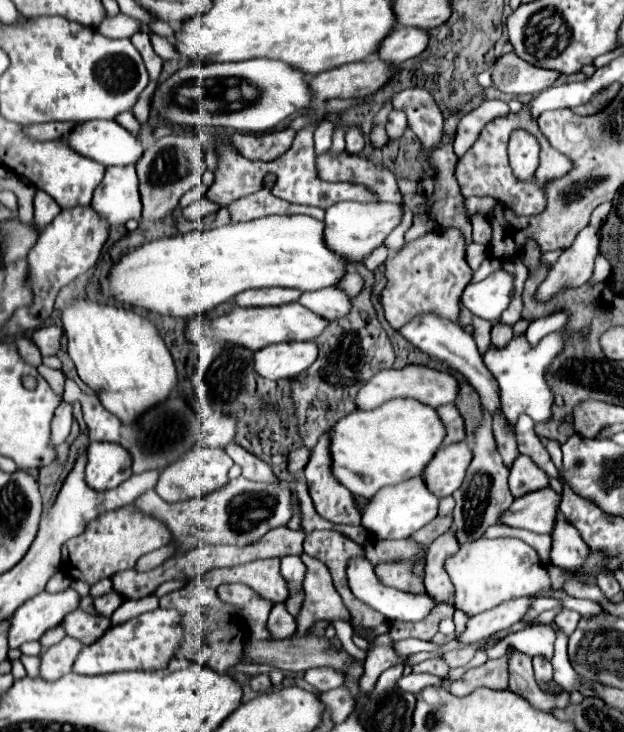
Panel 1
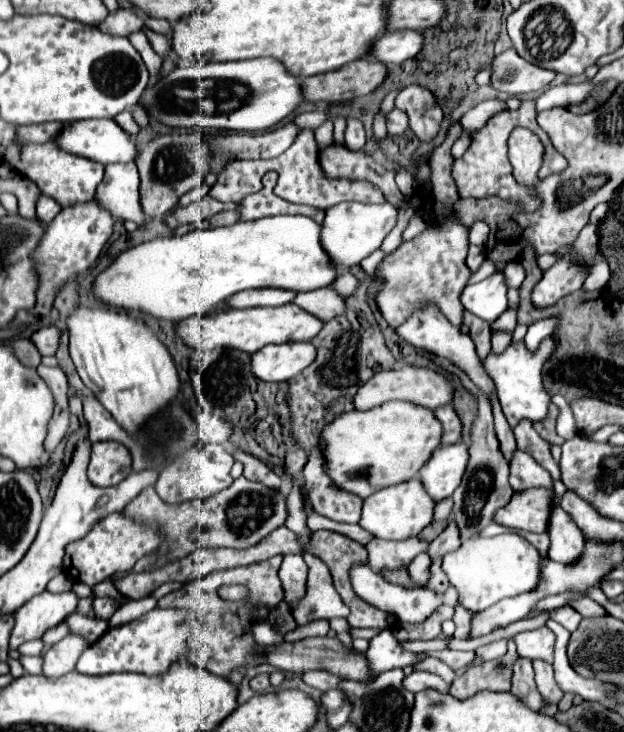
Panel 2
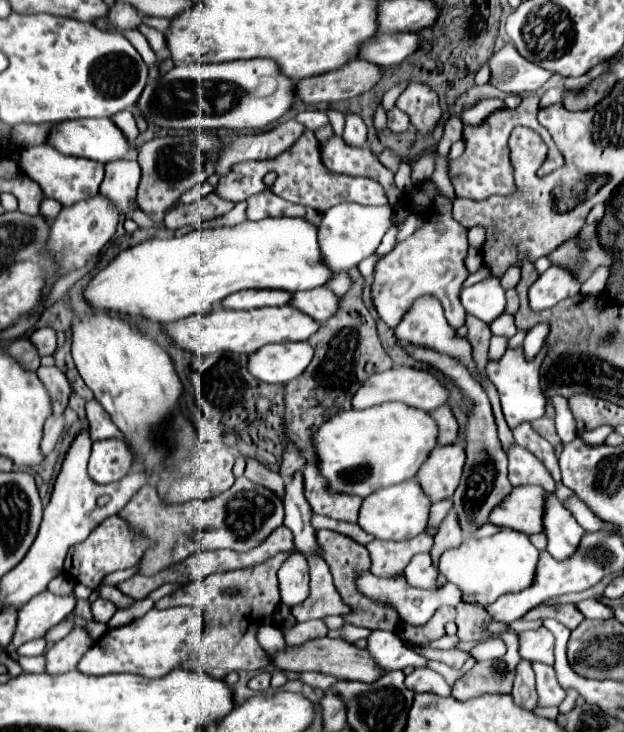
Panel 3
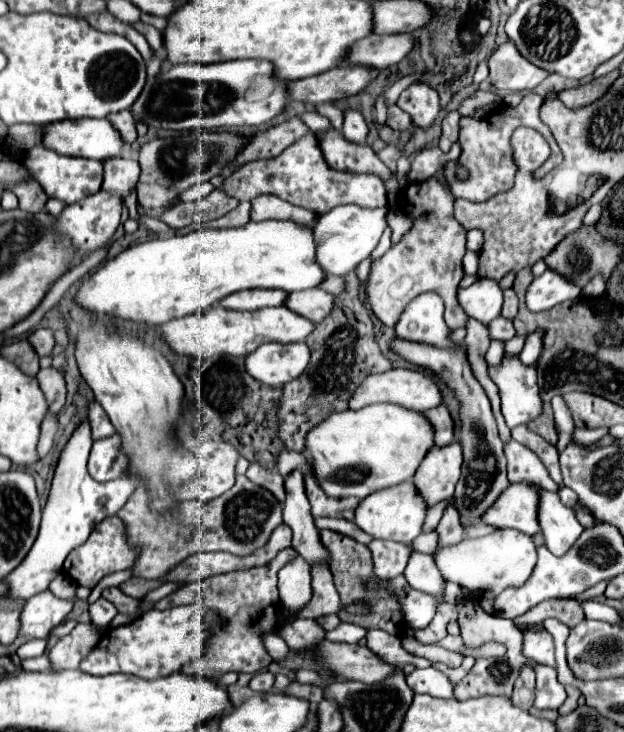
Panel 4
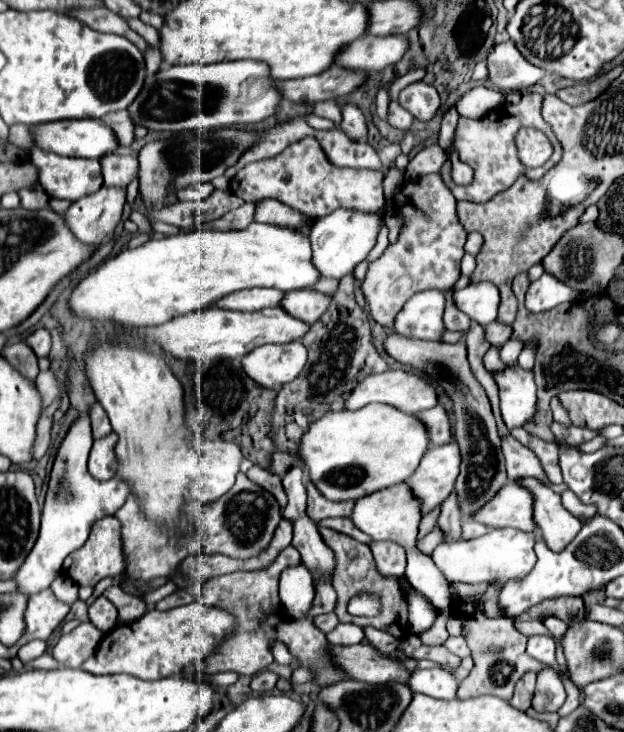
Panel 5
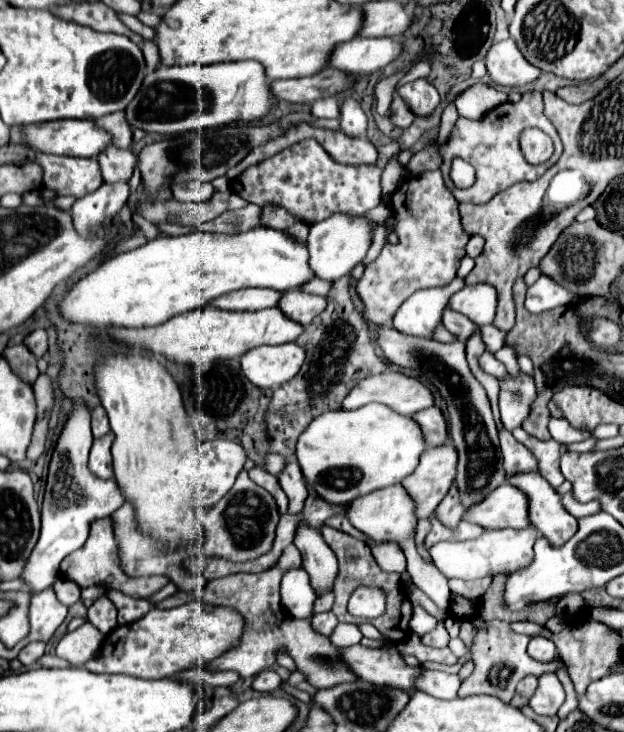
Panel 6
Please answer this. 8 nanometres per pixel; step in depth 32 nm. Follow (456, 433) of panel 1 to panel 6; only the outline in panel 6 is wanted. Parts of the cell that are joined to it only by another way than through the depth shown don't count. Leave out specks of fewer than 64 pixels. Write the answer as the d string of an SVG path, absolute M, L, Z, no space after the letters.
M432 406L432 408L426 408L426 410L420 410L420 412L412 414L410 418L416 420L416 424L420 424L420 430L424 432L426 446L440 446L448 438L446 418L440 412L440 408Z

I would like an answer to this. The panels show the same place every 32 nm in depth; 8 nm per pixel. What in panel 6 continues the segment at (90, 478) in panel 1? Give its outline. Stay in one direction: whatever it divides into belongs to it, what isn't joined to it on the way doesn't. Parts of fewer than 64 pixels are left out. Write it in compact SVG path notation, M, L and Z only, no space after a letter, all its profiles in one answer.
M112 432L102 438L96 438L90 450L90 470L100 478L112 478L112 454L110 454L112 440L114 440Z

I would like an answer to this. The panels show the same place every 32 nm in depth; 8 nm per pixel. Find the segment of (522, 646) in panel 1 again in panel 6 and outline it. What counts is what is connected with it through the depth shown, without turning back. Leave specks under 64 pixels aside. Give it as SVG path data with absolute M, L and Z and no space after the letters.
M534 636L528 644L528 654L538 662L552 662L556 658L556 646L550 638Z

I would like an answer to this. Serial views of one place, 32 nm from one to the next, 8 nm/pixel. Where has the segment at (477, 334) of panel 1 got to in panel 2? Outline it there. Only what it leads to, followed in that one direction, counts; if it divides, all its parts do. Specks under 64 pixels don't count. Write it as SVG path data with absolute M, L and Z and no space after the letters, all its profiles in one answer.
M464 312L464 320L466 320L468 328L470 328L468 334L470 334L470 338L472 338L474 346L476 346L476 354L478 354L480 362L484 364L484 356L488 356L488 352L490 352L490 336L492 336L490 324L476 318L476 316L472 316L470 312Z

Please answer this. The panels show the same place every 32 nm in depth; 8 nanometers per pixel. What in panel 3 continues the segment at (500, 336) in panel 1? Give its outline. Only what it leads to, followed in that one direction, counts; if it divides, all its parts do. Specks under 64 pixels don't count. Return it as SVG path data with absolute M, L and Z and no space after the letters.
M494 336L494 338L490 340L488 360L498 360L498 358L506 352L506 344L508 344L508 340L506 340L506 338L498 338L498 336Z

